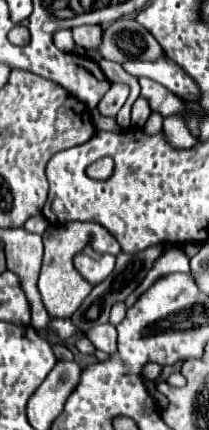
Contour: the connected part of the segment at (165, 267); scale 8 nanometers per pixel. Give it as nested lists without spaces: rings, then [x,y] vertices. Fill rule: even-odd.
[[[171,246],[169,250],[165,250],[161,254],[161,258],[157,258],[157,262],[153,264],[151,272],[148,272],[141,284],[135,288],[135,292],[131,292],[125,300],[127,306],[133,306],[135,300],[161,276],[176,272],[190,272],[190,258],[185,254],[185,250],[181,246]]]

